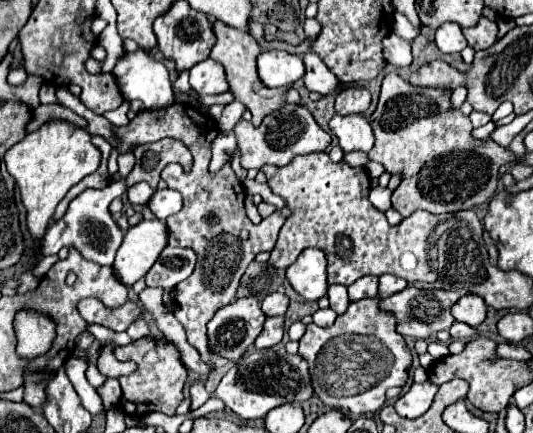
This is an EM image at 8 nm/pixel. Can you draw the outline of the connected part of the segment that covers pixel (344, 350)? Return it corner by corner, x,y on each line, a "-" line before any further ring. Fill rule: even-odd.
380,296
352,302
348,310
336,318
336,322
328,328
320,328
316,324
306,326
306,334
300,338
300,356
308,362
310,378
314,394
332,410
350,412
352,416
374,414
384,406
386,390
390,386
404,386
408,380
408,370
412,362
412,354
404,342
404,338
396,332
394,316
388,316
380,308

